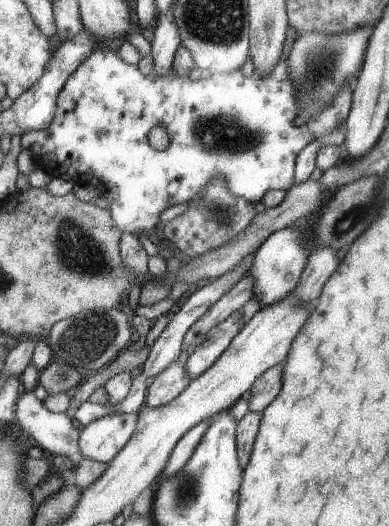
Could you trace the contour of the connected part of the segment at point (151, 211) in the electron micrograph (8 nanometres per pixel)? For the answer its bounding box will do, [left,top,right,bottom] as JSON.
[21,24,355,237]

